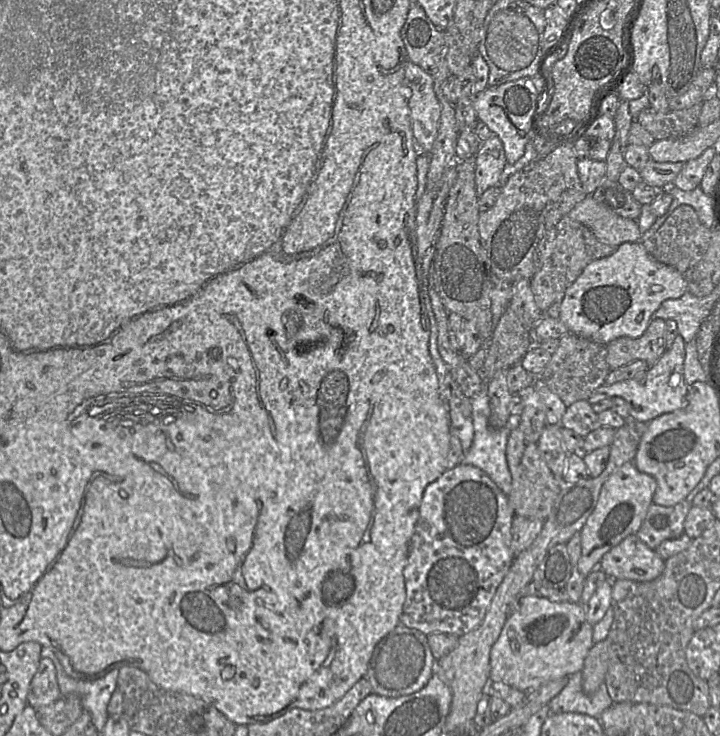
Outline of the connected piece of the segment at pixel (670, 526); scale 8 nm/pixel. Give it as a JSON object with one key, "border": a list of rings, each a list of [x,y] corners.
{"border":[[[686,500],[673,506],[652,503],[636,536],[654,550],[665,540],[679,538],[684,534],[684,522],[692,506]]]}

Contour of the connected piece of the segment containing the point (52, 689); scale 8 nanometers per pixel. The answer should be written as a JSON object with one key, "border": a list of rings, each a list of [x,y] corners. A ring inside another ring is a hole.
{"border":[[[41,658],[27,694],[27,704],[35,710],[47,706],[61,697],[56,668],[49,658]]]}

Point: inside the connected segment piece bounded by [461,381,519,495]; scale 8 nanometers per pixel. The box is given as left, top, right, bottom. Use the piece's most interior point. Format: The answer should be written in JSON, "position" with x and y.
{"position":[488,451]}

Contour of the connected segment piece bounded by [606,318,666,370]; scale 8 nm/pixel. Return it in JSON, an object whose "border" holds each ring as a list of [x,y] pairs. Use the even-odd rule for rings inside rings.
{"border":[[[652,319],[641,337],[620,337],[607,345],[606,360],[610,370],[616,370],[636,360],[654,365],[666,351],[666,321]]]}

